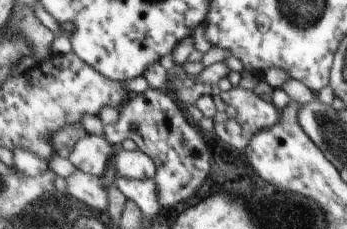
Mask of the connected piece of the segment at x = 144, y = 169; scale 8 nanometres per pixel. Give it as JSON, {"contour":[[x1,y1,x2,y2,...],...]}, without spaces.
{"contour":[[140,150,121,151,113,159,116,166,116,177,143,180,145,178,154,178,157,175,157,163,147,157]]}

